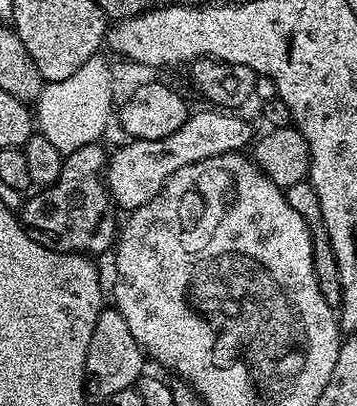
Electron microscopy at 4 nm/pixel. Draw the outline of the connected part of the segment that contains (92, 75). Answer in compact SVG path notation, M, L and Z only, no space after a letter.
M101 55L90 57L78 71L66 80L50 82L47 95L39 98L35 105L38 130L49 139L49 143L64 155L78 147L96 144L113 117L113 73Z

